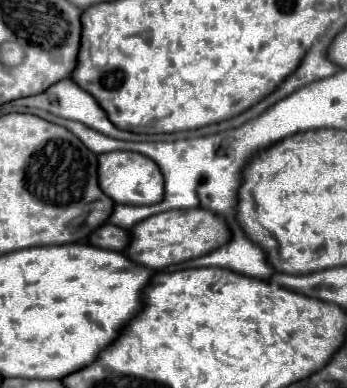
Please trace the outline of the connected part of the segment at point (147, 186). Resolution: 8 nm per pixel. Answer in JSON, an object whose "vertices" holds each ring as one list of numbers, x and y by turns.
{"vertices":[[111,152,99,156,99,186,117,204,155,204,163,200,163,174,159,166,137,152]]}

